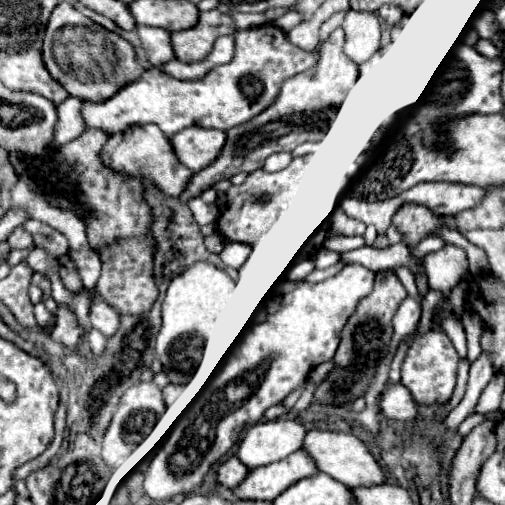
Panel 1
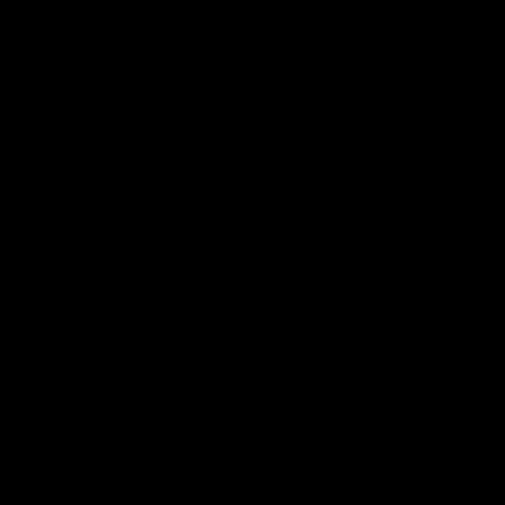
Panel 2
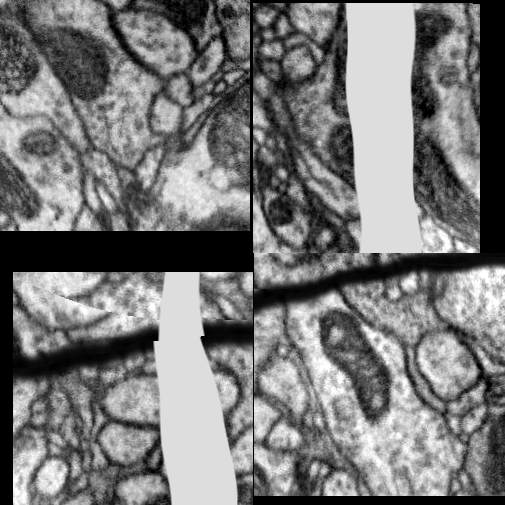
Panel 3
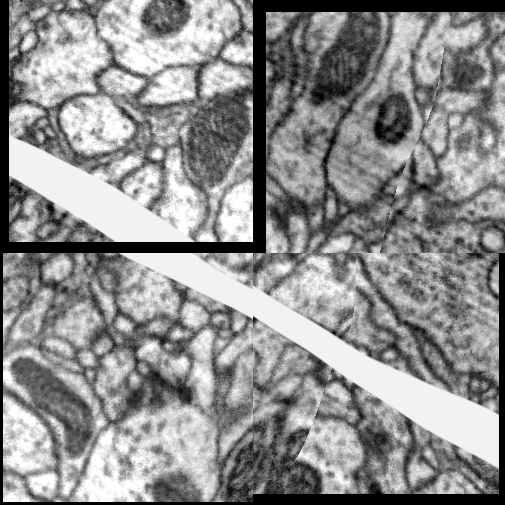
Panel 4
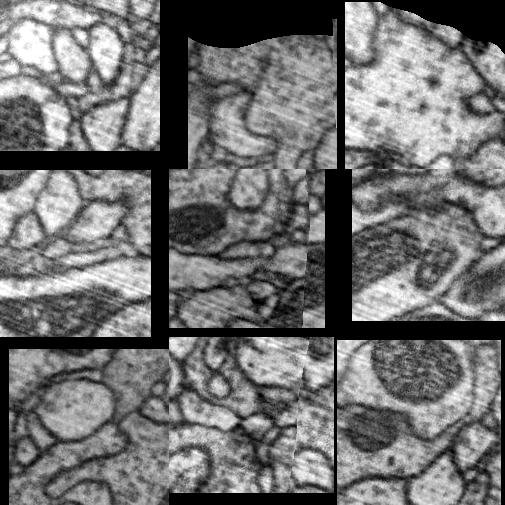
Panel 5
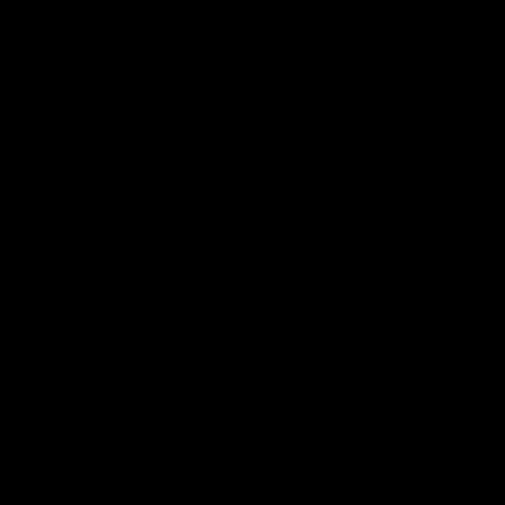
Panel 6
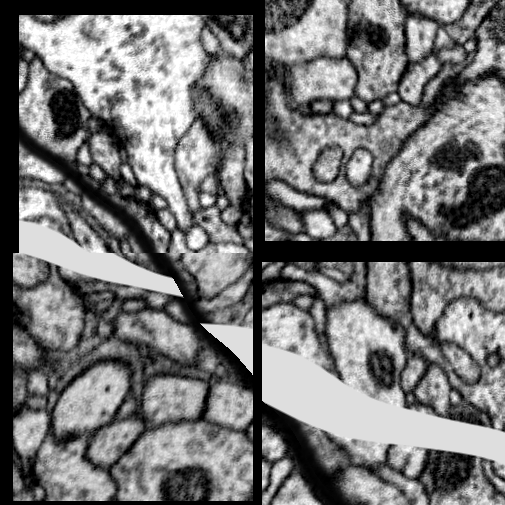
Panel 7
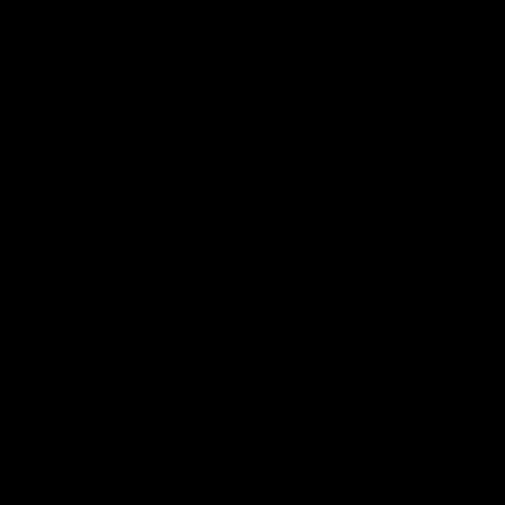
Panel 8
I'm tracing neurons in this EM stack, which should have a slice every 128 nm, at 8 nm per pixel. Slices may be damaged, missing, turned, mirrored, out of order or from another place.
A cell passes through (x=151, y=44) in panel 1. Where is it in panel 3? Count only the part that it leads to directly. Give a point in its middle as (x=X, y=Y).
(x=166, y=118)

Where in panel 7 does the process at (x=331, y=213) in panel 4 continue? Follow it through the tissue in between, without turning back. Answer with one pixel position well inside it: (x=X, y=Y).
(x=318, y=310)

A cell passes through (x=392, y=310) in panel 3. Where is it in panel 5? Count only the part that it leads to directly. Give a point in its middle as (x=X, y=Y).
(x=142, y=357)

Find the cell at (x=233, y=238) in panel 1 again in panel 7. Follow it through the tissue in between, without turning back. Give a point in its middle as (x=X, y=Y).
(x=303, y=139)

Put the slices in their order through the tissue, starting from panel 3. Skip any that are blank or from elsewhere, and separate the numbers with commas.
3, 5, 7, 4, 1

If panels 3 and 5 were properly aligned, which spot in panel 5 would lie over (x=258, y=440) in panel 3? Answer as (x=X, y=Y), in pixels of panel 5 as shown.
(x=40, y=195)

